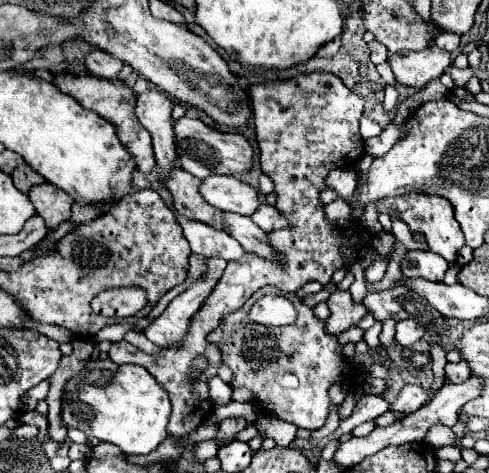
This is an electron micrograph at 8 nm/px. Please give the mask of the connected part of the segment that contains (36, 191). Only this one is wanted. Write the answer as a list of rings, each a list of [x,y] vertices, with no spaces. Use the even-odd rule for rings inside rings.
[[[49,182],[31,188],[29,200],[33,202],[37,214],[45,218],[45,222],[51,230],[57,228],[71,214],[73,198],[67,192],[63,192],[61,188],[57,188],[55,184],[49,184]]]

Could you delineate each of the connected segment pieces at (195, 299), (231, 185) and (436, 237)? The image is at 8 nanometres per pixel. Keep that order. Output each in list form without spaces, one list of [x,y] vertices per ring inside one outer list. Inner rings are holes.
[[[209,258],[209,272],[201,282],[195,282],[189,286],[183,294],[179,294],[167,310],[153,320],[153,324],[145,330],[145,336],[161,346],[161,348],[179,348],[185,340],[185,334],[189,330],[189,322],[193,314],[199,310],[203,300],[211,294],[213,286],[221,278],[227,262],[223,258]]]
[[[209,176],[199,186],[201,196],[215,208],[249,216],[259,206],[257,190],[235,176]]]
[[[407,194],[407,196],[399,196],[399,198],[387,198],[387,200],[377,200],[377,210],[379,212],[387,212],[391,214],[393,208],[399,212],[401,220],[407,222],[407,226],[411,228],[411,232],[419,232],[427,238],[429,250],[443,256],[449,264],[457,262],[457,252],[465,246],[465,238],[463,232],[459,228],[459,222],[453,216],[453,206],[449,204],[449,200],[439,198],[439,196],[427,196],[427,194]]]

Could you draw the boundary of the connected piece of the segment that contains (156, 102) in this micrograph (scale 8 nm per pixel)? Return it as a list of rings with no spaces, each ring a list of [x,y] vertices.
[[[147,88],[137,94],[135,114],[139,122],[149,130],[153,138],[153,150],[157,160],[157,172],[165,176],[169,168],[175,166],[175,142],[173,142],[173,118],[171,118],[173,102],[159,90]]]

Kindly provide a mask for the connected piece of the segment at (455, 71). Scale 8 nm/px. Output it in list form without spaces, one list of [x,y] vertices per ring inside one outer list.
[[[451,68],[451,76],[453,76],[453,80],[455,80],[455,84],[459,86],[459,88],[463,88],[465,84],[467,84],[467,80],[473,76],[473,70],[471,68],[465,68],[465,70],[459,70],[459,68]]]

